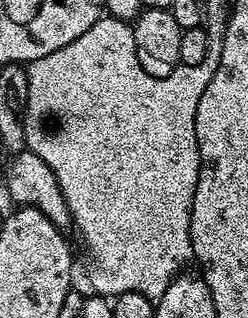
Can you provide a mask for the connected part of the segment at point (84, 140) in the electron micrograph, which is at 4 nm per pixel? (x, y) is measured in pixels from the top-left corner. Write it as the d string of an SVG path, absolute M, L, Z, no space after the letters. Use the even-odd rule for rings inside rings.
M103 16L96 24L92 24L92 28L88 28L88 32L84 32L84 36L76 36L76 40L72 40L72 44L64 44L60 52L51 52L46 56L46 66L42 66L42 90L34 90L34 98L26 98L26 149L40 156L40 160L44 160L48 168L52 168L56 184L60 184L60 192L64 192L73 229L78 229L78 234L82 237L91 260L94 261L90 266L90 286L95 295L117 296L140 292L145 298L157 300L164 296L171 278L185 267L182 265L191 261L194 249L190 243L190 217L192 200L196 196L198 169L202 163L194 117L202 90L208 88L210 83L209 73L198 73L202 72L175 72L163 78L146 74L136 56L136 40L131 23Z

